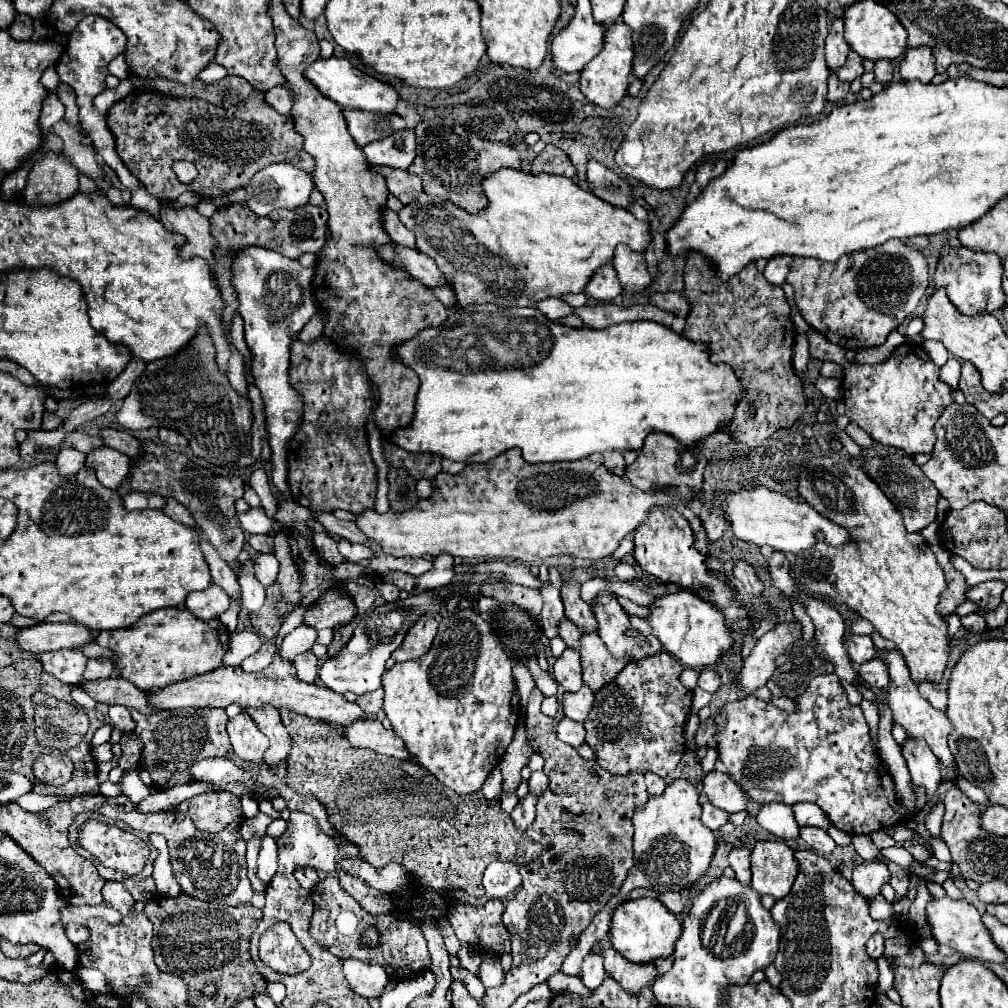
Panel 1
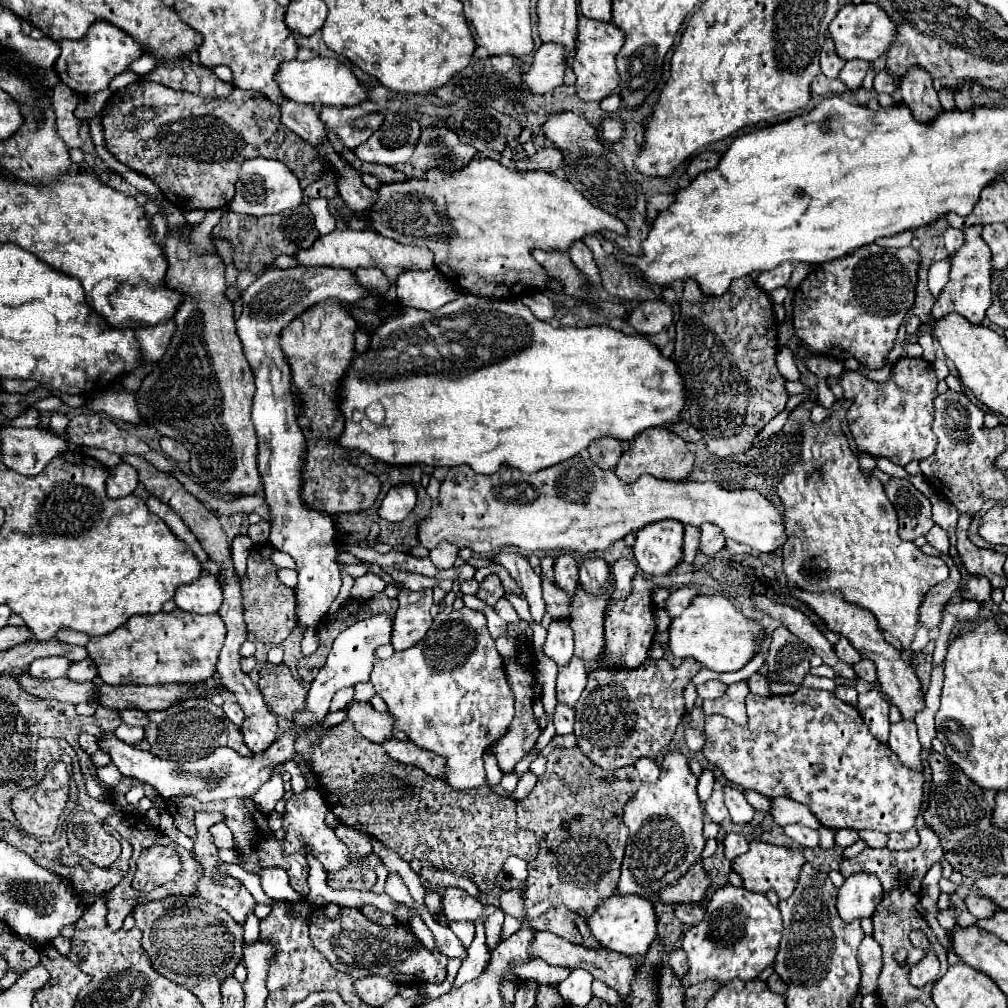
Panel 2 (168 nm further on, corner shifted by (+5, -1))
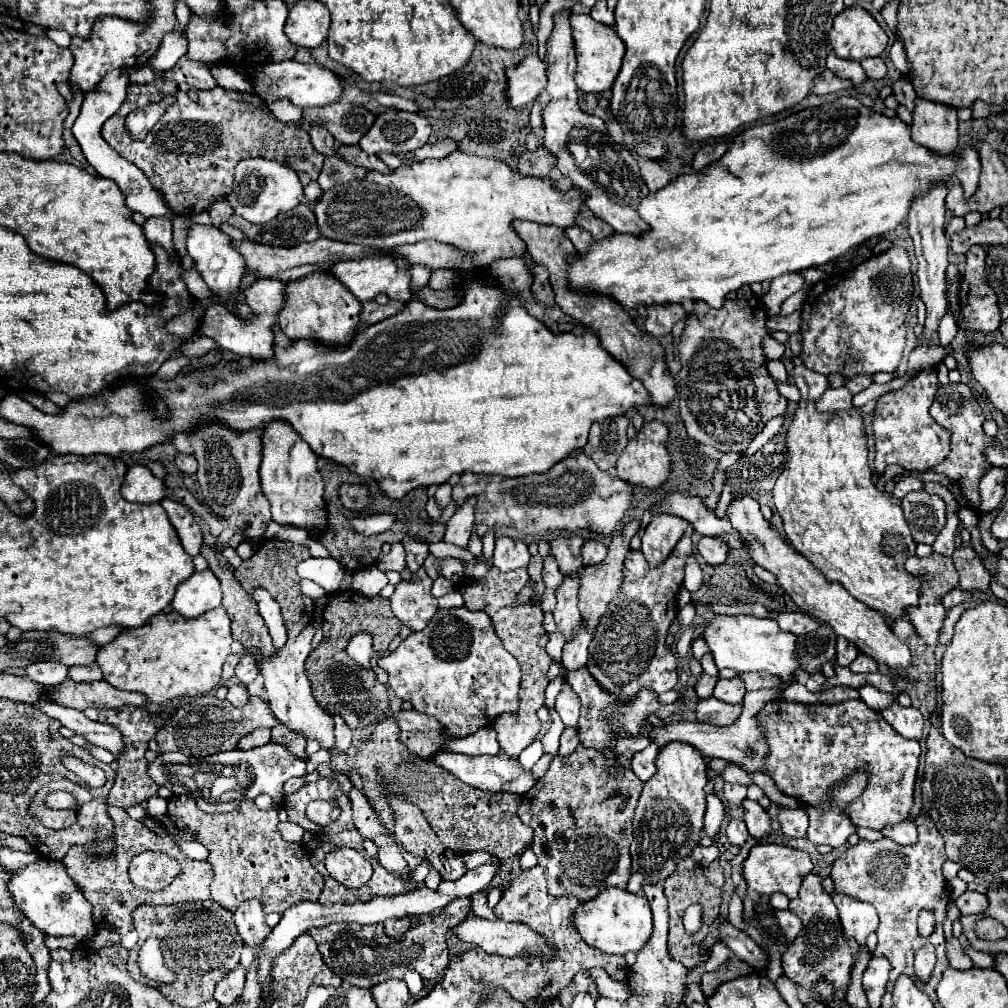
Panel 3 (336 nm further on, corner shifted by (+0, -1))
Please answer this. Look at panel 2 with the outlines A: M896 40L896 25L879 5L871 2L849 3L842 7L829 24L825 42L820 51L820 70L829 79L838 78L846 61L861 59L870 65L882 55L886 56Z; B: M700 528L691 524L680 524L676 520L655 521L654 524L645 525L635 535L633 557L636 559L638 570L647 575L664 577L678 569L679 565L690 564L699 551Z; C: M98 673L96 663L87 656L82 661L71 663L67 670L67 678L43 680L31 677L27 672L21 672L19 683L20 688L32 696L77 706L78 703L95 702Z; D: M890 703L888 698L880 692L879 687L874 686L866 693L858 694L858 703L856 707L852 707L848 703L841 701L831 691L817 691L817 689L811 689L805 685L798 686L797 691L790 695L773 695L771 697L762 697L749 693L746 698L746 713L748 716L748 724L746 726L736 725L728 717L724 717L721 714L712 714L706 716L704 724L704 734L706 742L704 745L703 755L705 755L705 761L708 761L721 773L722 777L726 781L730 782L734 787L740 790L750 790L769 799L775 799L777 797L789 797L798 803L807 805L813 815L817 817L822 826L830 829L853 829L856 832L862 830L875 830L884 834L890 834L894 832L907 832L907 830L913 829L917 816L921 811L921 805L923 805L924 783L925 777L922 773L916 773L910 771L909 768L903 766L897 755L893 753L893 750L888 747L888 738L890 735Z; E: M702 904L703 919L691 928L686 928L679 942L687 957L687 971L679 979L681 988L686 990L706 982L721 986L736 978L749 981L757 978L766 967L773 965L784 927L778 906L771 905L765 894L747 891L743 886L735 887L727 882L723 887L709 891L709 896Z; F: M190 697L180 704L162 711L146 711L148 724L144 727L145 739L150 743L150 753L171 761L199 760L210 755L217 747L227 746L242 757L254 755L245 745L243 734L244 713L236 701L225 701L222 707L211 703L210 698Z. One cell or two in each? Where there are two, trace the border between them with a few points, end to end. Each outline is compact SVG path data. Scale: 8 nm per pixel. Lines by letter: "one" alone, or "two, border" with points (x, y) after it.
A: two, border (827, 35), (831, 38), (835, 51), (846, 60)
B: two, border (684, 524), (682, 544), (682, 563)
C: two, border (67, 678), (77, 682), (94, 681), (96, 683)
D: two, border (856, 707), (868, 730), (880, 742), (887, 744)
E: one
F: two, border (222, 707), (225, 716), (240, 730)

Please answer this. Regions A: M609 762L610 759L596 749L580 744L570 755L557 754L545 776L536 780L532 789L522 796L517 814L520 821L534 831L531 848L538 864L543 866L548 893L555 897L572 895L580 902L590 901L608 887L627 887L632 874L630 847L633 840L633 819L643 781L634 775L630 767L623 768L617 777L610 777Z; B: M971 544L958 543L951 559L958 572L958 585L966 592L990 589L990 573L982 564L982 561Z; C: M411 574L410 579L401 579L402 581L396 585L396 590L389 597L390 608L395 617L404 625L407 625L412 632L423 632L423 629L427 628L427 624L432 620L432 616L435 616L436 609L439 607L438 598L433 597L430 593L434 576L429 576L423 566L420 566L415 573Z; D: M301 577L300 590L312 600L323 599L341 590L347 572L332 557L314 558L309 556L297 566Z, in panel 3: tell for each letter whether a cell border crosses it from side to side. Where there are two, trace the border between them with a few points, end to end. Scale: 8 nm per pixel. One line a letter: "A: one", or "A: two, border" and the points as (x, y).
A: one
B: one
C: one
D: two, border (301, 579), (307, 578), (312, 580), (328, 594)

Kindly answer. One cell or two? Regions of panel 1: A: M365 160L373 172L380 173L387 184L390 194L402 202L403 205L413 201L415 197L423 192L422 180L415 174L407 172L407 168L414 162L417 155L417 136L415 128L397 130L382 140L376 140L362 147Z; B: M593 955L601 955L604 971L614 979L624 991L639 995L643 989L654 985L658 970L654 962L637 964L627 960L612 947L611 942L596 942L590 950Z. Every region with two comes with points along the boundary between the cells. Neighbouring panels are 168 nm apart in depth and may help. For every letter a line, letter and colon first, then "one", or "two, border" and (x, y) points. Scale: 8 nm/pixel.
A: two, border (369, 165), (384, 165), (406, 170)
B: one

